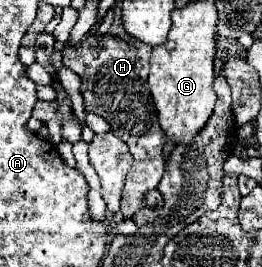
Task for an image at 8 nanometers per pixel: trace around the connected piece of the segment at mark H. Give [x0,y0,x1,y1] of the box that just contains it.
[63,30,167,220]

